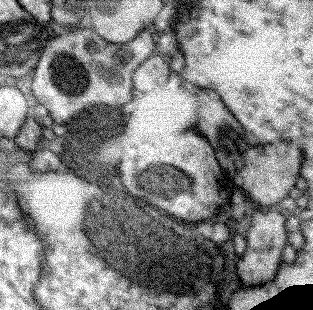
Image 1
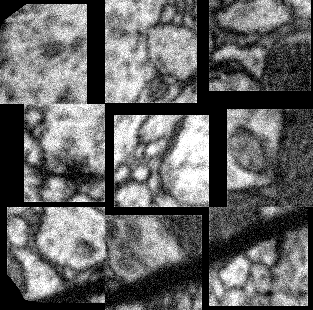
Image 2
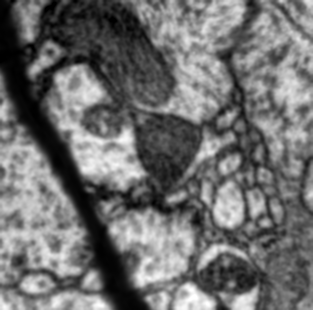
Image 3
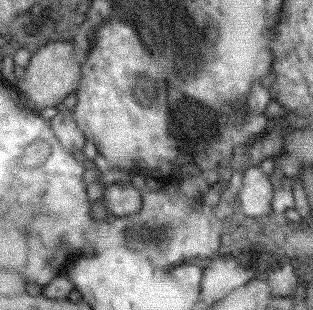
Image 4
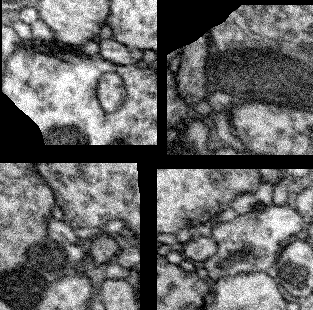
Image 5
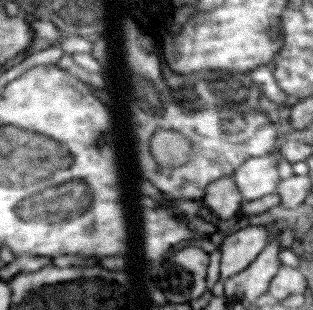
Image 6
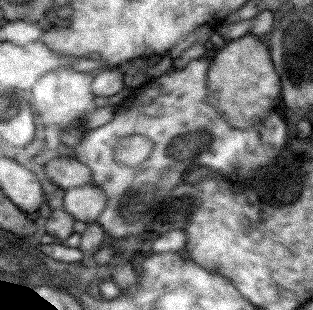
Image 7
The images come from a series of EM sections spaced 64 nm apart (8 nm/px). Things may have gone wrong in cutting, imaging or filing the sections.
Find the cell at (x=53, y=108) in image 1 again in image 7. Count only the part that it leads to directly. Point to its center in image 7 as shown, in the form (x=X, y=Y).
(x=63, y=95)

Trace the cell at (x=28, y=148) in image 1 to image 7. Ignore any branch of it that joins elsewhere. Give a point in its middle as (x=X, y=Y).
(x=124, y=279)

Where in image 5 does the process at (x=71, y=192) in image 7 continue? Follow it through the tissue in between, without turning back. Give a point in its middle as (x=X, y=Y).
(x=122, y=307)

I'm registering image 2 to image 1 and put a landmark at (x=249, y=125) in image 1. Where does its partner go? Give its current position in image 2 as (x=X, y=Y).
(x=138, y=79)

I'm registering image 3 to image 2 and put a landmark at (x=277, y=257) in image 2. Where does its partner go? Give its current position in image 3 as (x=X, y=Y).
(x=262, y=148)

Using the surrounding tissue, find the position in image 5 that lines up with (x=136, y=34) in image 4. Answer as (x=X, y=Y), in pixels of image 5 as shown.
(x=271, y=107)

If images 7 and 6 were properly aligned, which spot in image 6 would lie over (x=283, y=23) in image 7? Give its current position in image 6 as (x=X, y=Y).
(x=69, y=29)

